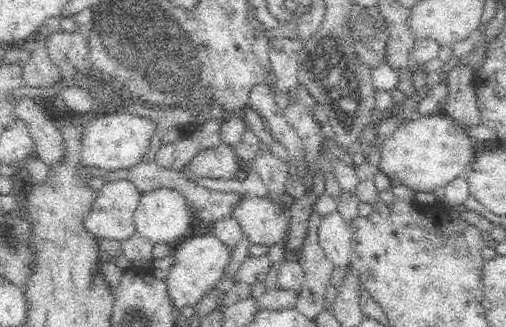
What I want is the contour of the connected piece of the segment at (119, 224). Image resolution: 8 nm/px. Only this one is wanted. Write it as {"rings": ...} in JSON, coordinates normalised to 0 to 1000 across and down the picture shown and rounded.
{"rings":[[[229,550],[200,581],[194,621],[170,673],[170,700],[215,734],[243,737],[271,713],[265,654],[279,584],[253,550]]]}

